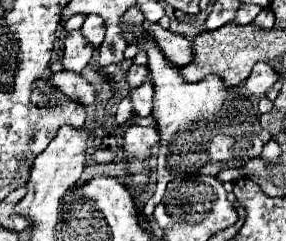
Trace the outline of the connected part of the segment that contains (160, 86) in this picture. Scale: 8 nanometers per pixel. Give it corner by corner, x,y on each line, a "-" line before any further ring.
146,41
144,43
144,49
148,53
148,69
150,69
150,75
152,75
152,81
154,81
154,119
158,123
158,133
160,133
160,151
158,151
158,165
156,165
156,191
152,195
152,199
146,203
146,209
144,207
144,215
150,219
152,215
152,209
160,203
162,199
162,193
166,189
166,185
176,179
178,173
182,175
212,175
216,177
220,171
216,169
216,165
220,163
226,163
226,161
232,161
232,159
242,159
242,163
246,163
248,159
254,159
254,157
260,157
262,153
262,147
264,143
260,141
258,133
260,133
260,123
258,123
258,115
254,111
254,103
236,93
236,89
228,89
222,85
222,81
216,77
216,75
208,75
204,77
202,81
198,83
186,83
182,79
182,75
178,73
178,67
176,65
170,65
164,55
160,53
158,45
154,41

